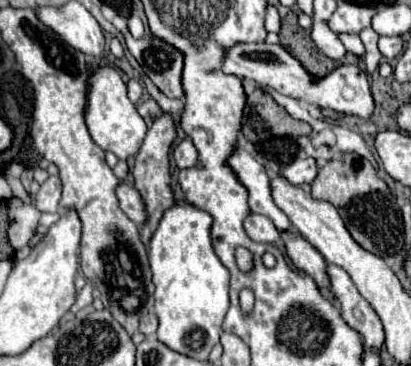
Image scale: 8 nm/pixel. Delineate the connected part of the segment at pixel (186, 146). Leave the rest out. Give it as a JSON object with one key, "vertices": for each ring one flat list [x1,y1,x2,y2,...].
{"vertices":[[182,139,176,149,174,149,174,161,178,169,194,167,196,165,196,147,192,145,190,139]]}

